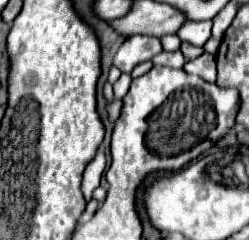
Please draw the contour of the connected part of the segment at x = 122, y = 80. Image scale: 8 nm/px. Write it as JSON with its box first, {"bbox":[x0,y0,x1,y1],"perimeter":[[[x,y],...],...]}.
{"bbox":[113,75,131,99],"perimeter":[[[121,75],[121,77],[113,83],[113,95],[115,95],[115,99],[123,99],[123,97],[125,97],[125,91],[127,91],[129,83],[131,83],[131,77],[129,77],[129,75]]]}

